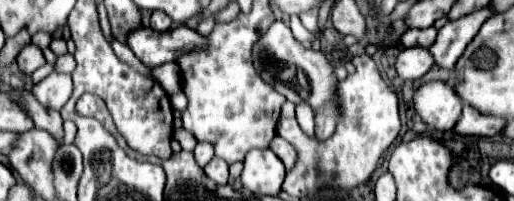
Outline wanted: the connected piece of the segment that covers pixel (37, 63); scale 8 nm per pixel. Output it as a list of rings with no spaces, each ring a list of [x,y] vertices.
[[[27,44],[21,54],[17,56],[17,64],[19,64],[19,70],[23,74],[33,74],[37,68],[41,68],[45,64],[45,58],[43,58],[43,52],[33,46],[33,44]]]

